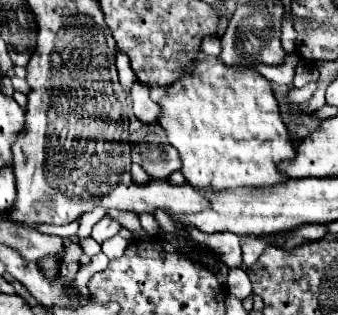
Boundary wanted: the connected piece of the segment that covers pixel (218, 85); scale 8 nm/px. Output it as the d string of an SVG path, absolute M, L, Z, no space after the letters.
M199 51L191 59L191 65L183 67L183 75L169 85L167 95L159 101L159 107L161 113L157 115L157 123L165 129L169 143L181 155L181 173L195 189L201 189L201 193L209 189L209 185L211 189L233 189L281 183L281 177L277 177L277 161L293 157L293 143L281 119L271 83L255 69L227 67L219 57Z

